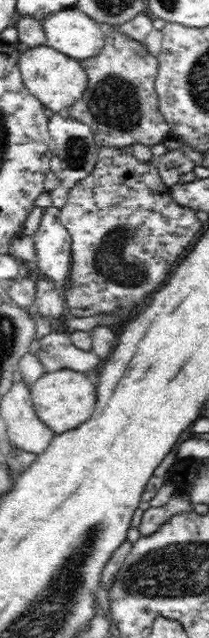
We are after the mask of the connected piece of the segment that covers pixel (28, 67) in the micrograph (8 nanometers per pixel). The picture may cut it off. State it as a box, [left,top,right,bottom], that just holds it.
[19,44,87,114]

